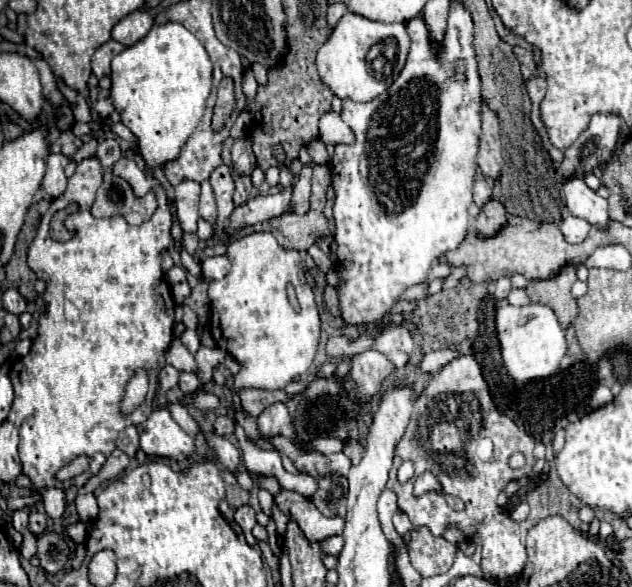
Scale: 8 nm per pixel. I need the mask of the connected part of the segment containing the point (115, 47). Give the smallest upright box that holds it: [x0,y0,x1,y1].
[92,40,124,78]

